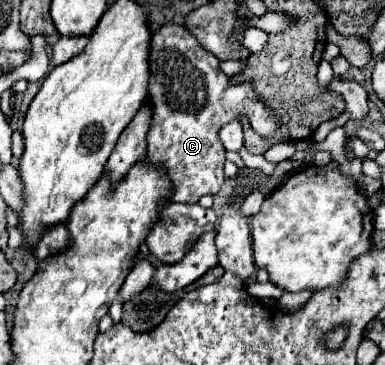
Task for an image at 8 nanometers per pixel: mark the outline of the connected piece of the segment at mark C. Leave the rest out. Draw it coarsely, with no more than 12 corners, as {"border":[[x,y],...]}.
{"border":[[180,24],[152,30],[146,162],[194,204],[224,182],[220,126],[276,116]]}

